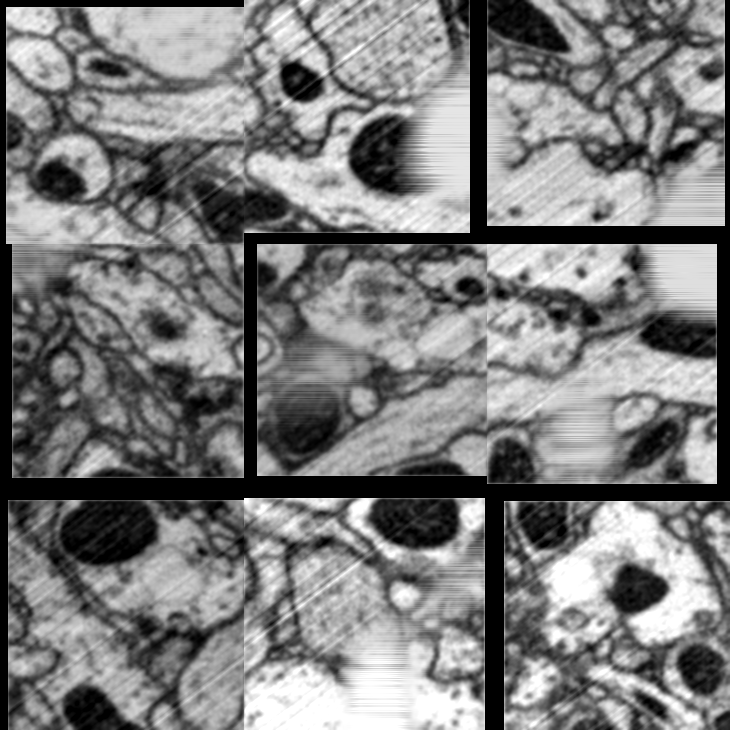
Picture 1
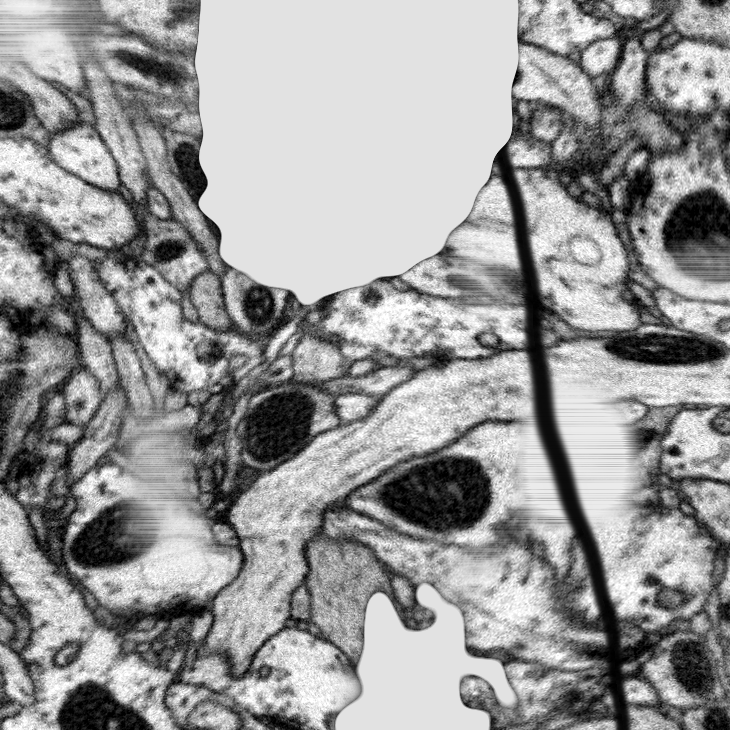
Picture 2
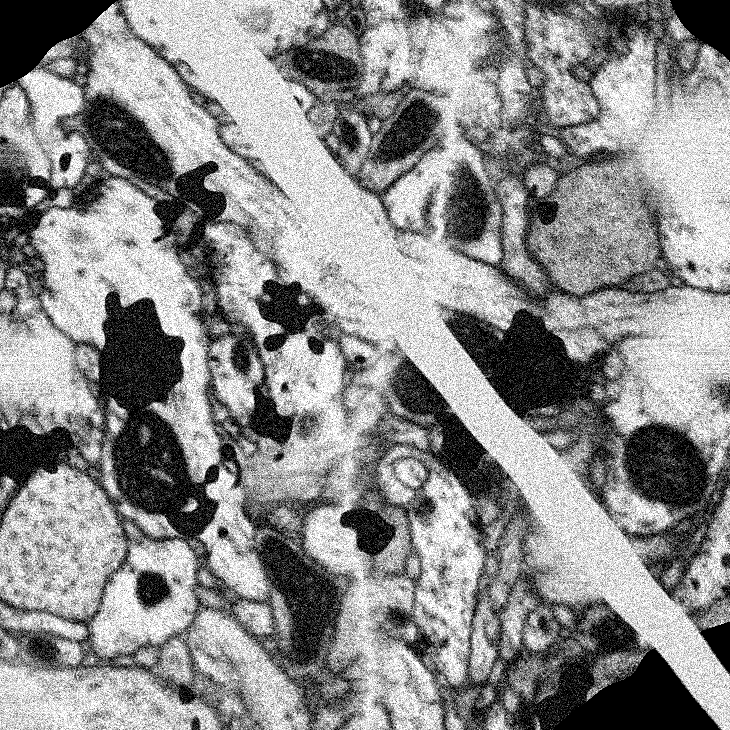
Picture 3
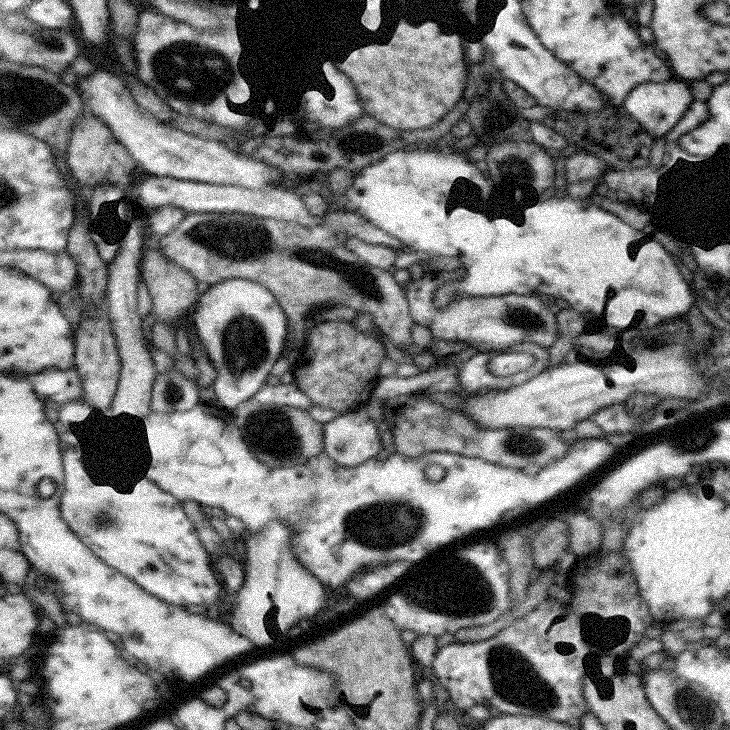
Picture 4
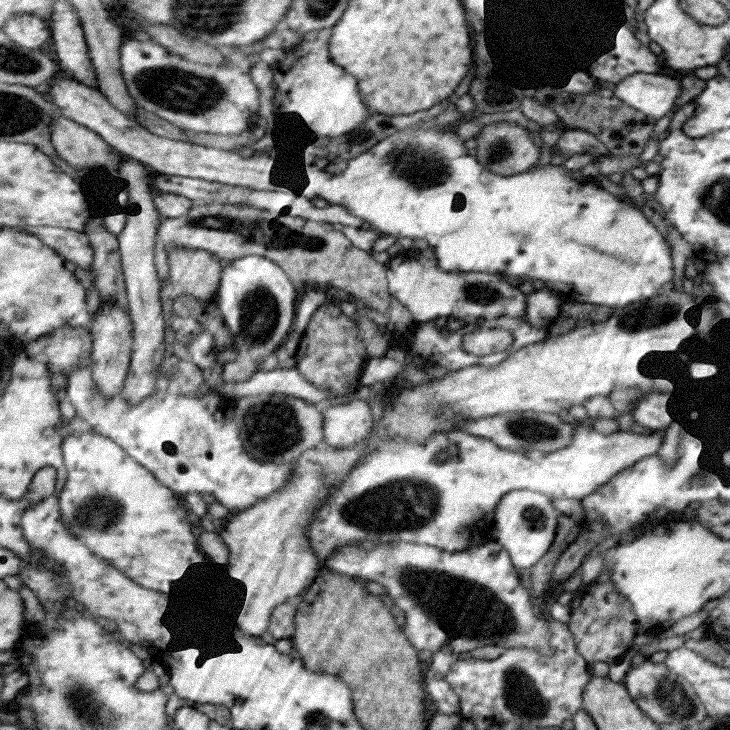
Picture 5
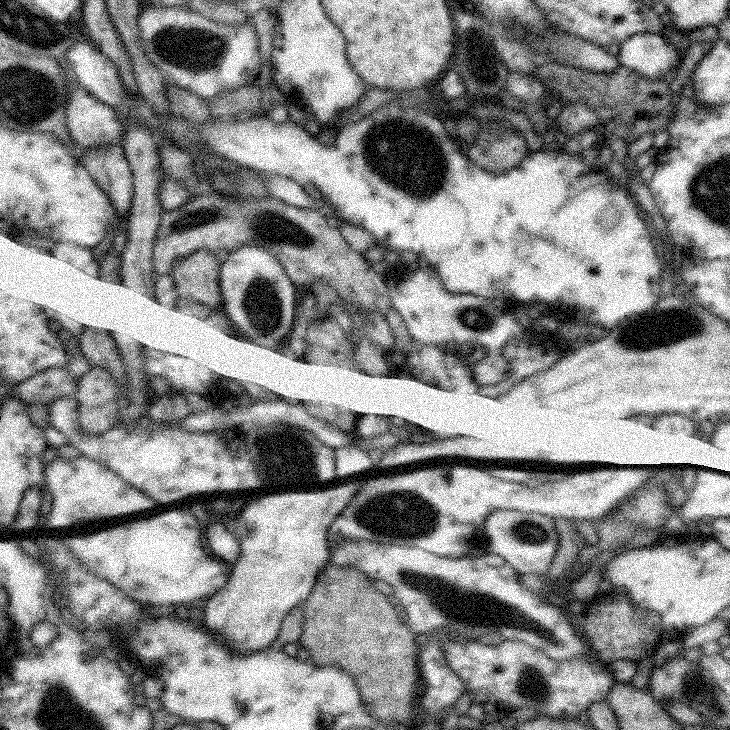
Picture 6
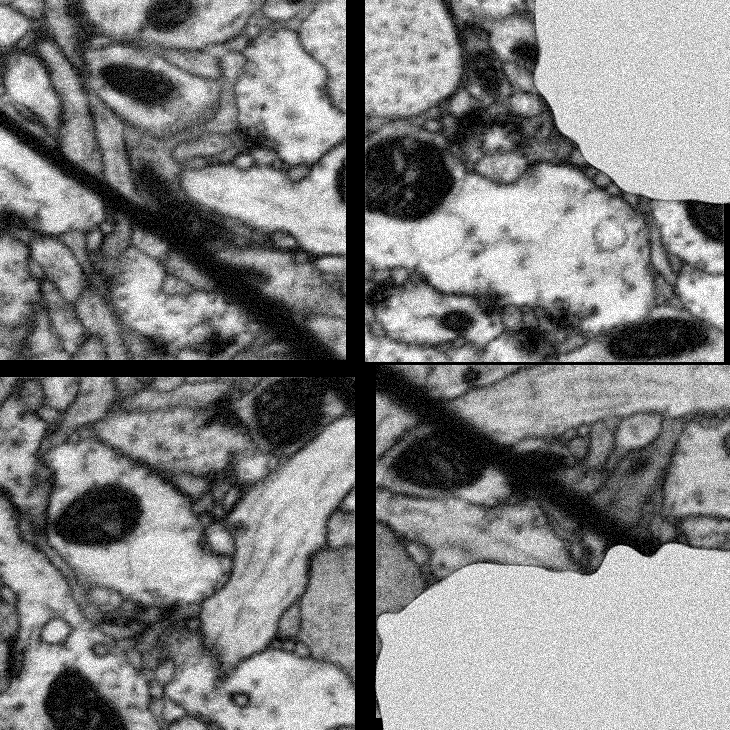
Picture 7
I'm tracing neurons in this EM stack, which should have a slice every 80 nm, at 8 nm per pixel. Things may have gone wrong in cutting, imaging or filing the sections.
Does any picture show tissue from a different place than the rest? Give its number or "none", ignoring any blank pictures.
none

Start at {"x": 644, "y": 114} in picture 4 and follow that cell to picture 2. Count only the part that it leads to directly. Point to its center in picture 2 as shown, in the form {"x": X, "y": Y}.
{"x": 601, "y": 57}

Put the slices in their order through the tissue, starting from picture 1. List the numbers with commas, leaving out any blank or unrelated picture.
1, 3, 2, 7, 6, 5, 4

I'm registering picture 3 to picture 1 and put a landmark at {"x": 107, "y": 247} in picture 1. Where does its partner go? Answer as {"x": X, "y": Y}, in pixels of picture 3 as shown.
{"x": 427, "y": 668}

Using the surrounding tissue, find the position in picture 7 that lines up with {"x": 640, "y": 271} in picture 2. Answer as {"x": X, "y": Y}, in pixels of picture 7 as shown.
{"x": 662, "y": 243}

